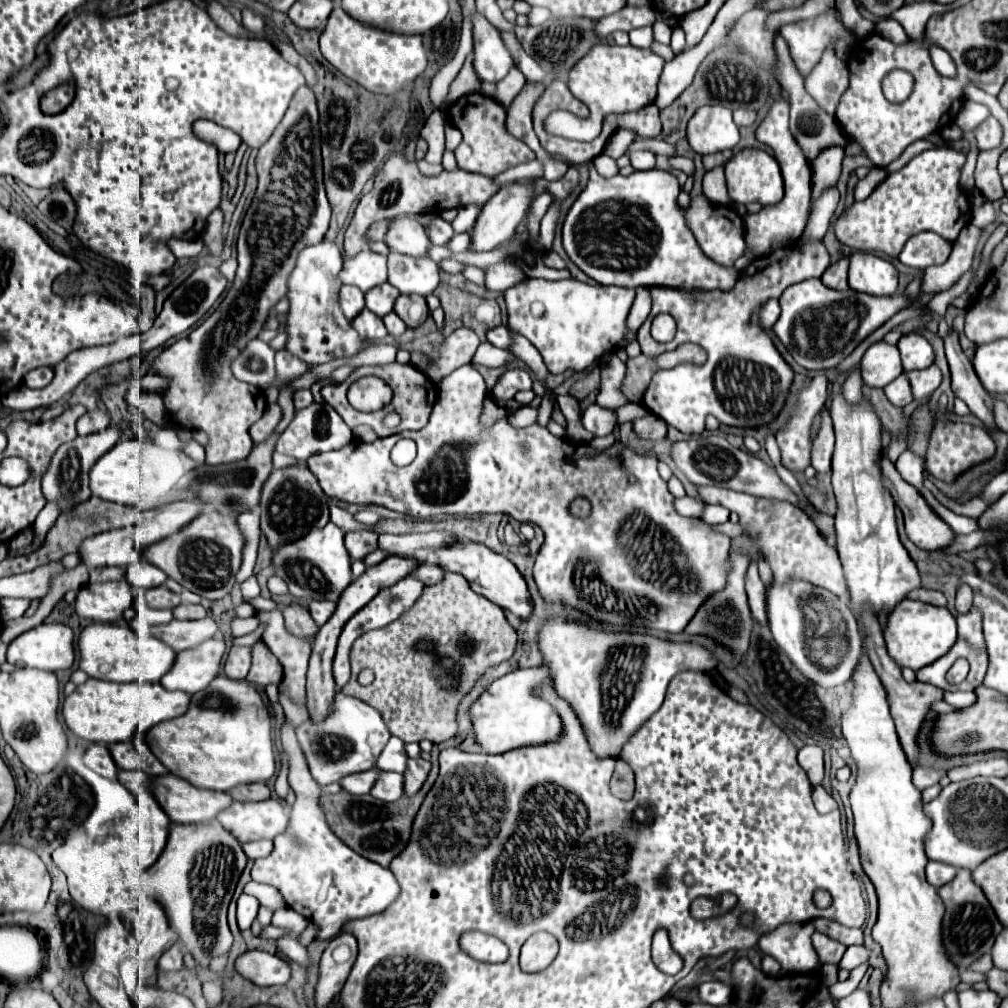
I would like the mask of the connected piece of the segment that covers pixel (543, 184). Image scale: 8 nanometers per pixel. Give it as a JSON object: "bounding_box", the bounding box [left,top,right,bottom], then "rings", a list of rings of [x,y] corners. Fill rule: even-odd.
{"bounding_box":[534,166,578,200],"rings":[[[570,166],[568,174],[562,180],[558,180],[558,182],[546,182],[544,178],[538,178],[534,184],[536,184],[536,194],[550,192],[556,200],[560,200],[560,198],[566,198],[574,190],[574,186],[578,184],[578,170],[574,166]]]}

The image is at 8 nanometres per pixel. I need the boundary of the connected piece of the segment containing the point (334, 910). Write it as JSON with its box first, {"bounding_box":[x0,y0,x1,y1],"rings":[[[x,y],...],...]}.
{"bounding_box":[252,722,400,940],"rings":[[[286,722],[282,726],[282,744],[290,756],[288,782],[296,792],[296,802],[292,806],[290,826],[274,838],[274,852],[254,862],[252,880],[278,888],[288,908],[308,920],[314,920],[320,926],[318,938],[330,940],[346,922],[386,910],[398,898],[400,886],[388,868],[358,856],[352,848],[342,844],[334,832],[330,832],[320,806],[322,790],[310,776],[310,768],[294,736],[294,728]]]}

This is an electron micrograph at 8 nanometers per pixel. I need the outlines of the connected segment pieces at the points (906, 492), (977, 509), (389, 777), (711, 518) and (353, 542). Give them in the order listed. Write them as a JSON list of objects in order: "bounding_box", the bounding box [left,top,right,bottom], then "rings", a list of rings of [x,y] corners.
[{"bounding_box":[882,456,956,550],"rings":[[[884,456],[882,458],[882,472],[884,472],[884,482],[886,482],[886,488],[890,490],[890,494],[892,494],[892,498],[894,498],[894,502],[902,508],[902,512],[904,512],[904,522],[906,522],[906,534],[908,534],[908,538],[916,544],[916,546],[920,546],[920,548],[924,548],[924,550],[944,550],[944,548],[948,548],[948,546],[952,546],[954,544],[954,538],[956,538],[956,534],[952,532],[952,528],[944,522],[944,520],[940,520],[934,512],[932,512],[932,508],[926,504],[926,500],[922,498],[922,494],[916,490],[916,488],[912,488],[908,482],[904,482],[902,478],[900,478],[900,474],[896,472],[896,468],[894,468],[894,464]]]},{"bounding_box":[924,479,990,519],"rings":[[[926,479],[924,481],[924,486],[932,491],[932,493],[940,503],[942,503],[944,506],[946,506],[956,514],[978,519],[990,506],[988,502],[984,502],[984,500],[979,497],[975,497],[962,504],[954,502],[947,498],[942,492],[940,492],[930,479]]]},{"bounding_box":[370,772,404,802],"rings":[[[382,772],[382,776],[378,778],[378,782],[374,784],[370,794],[378,800],[384,800],[384,802],[400,800],[404,796],[404,792],[402,792],[402,774]]]},{"bounding_box":[702,504,728,524],"rings":[[[706,504],[704,512],[702,512],[702,520],[706,524],[722,524],[728,520],[728,510],[724,506],[714,506],[714,504]]]},{"bounding_box":[346,532,378,560],"rings":[[[346,532],[346,550],[348,554],[354,558],[354,560],[360,560],[364,558],[366,554],[374,552],[378,548],[378,534],[374,532]]]}]

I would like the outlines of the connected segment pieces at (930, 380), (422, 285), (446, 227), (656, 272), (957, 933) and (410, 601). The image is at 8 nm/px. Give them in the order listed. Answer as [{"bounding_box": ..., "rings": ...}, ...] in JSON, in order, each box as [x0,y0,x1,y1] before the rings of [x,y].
[{"bounding_box":[908,364,942,398],"rings":[[[932,364],[930,368],[908,372],[908,378],[910,378],[910,384],[912,384],[914,398],[924,398],[924,396],[932,394],[940,386],[942,372],[940,372],[940,368],[936,364]]]},{"bounding_box":[388,254,438,296],"rings":[[[388,254],[388,282],[402,294],[428,296],[438,286],[438,264],[430,258],[412,258],[406,254]]]},{"bounding_box":[428,216,454,246],"rings":[[[440,216],[428,226],[428,234],[430,234],[430,242],[440,246],[440,244],[448,244],[450,238],[454,236],[454,228],[452,224],[448,224],[446,220],[442,220]]]},{"bounding_box":[562,162,740,290],"rings":[[[588,162],[590,166],[590,180],[586,184],[586,188],[580,192],[580,196],[576,198],[576,202],[570,206],[566,218],[564,218],[564,224],[562,224],[562,246],[568,254],[568,258],[586,274],[590,276],[592,280],[596,280],[598,284],[602,286],[630,286],[630,288],[638,288],[638,286],[644,286],[644,288],[652,288],[652,286],[670,286],[670,288],[684,288],[684,290],[692,290],[692,288],[702,288],[702,290],[730,290],[734,288],[734,284],[738,282],[738,276],[740,272],[732,266],[720,266],[716,264],[714,260],[706,258],[704,252],[700,250],[696,238],[692,236],[692,230],[688,228],[688,222],[686,222],[686,210],[688,208],[680,208],[678,206],[678,194],[680,194],[680,184],[678,180],[670,174],[670,172],[664,172],[664,170],[646,170],[646,172],[632,172],[630,176],[622,176],[622,174],[616,174],[612,178],[602,178],[592,162]]]},{"bounding_box":[938,870,1004,968],"rings":[[[958,870],[956,878],[950,884],[938,888],[938,894],[946,906],[946,914],[942,920],[942,944],[946,948],[946,954],[958,968],[968,968],[974,960],[992,950],[996,936],[1002,932],[1004,926],[996,918],[982,888],[974,882],[970,870]]]},{"bounding_box":[334,576,426,686],"rings":[[[406,576],[406,578],[398,580],[398,584],[392,584],[390,588],[384,588],[382,592],[378,592],[378,596],[374,596],[374,600],[370,604],[366,604],[366,608],[358,610],[346,622],[346,628],[342,628],[342,636],[338,638],[338,648],[336,648],[336,656],[334,656],[334,680],[336,680],[338,686],[344,686],[348,682],[348,678],[350,678],[350,658],[348,658],[348,652],[350,652],[352,642],[358,636],[362,636],[364,632],[374,630],[374,628],[382,628],[382,626],[394,622],[396,618],[400,618],[406,610],[410,610],[416,604],[416,600],[418,600],[418,596],[422,596],[424,588],[426,588],[424,582],[420,582],[414,576]]]}]

